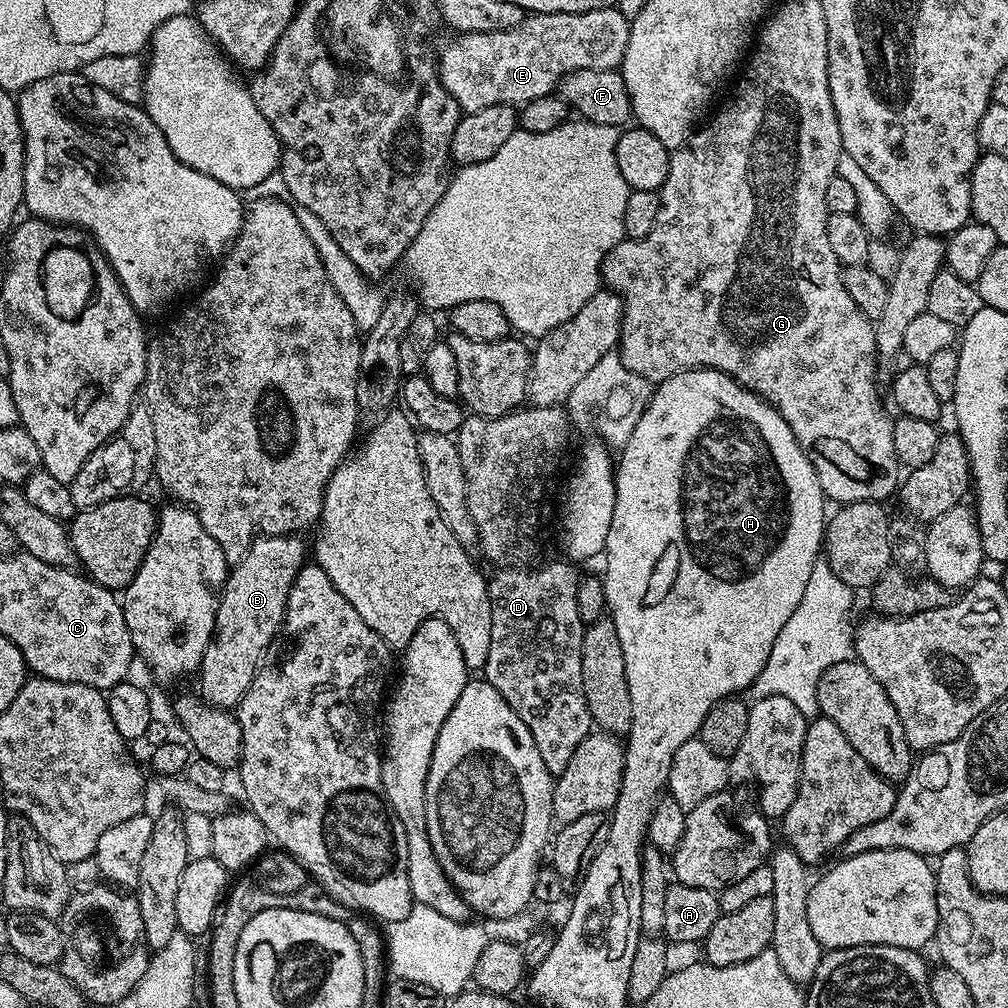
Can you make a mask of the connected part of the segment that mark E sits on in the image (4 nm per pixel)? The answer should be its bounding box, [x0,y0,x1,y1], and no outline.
[438,6,632,114]

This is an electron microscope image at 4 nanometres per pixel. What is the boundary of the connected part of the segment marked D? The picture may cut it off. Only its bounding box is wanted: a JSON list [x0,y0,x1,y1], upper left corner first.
[482,560,593,778]

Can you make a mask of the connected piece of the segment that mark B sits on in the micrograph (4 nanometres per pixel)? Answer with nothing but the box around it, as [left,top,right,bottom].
[198,534,306,710]

